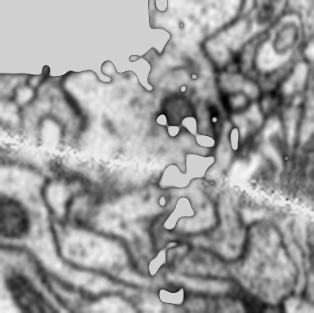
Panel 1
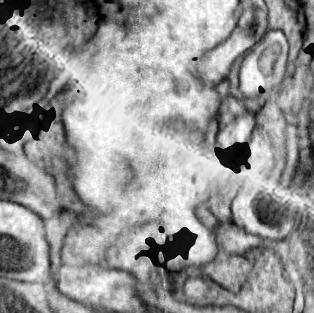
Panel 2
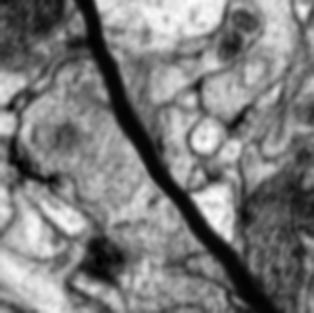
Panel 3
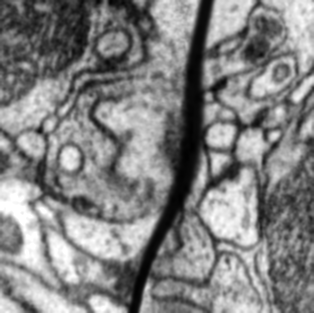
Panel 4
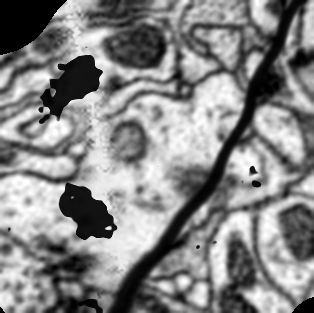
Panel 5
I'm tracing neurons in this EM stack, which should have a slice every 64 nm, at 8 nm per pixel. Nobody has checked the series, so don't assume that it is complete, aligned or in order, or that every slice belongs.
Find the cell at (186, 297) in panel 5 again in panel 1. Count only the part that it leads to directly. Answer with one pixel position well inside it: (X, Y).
(9, 112)

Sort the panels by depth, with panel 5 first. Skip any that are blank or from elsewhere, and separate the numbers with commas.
5, 2, 1, 4, 3

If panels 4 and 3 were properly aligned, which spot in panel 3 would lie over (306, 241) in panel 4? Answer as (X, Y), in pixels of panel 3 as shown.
(284, 241)

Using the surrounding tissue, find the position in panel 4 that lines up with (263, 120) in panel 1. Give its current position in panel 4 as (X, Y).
(242, 153)

